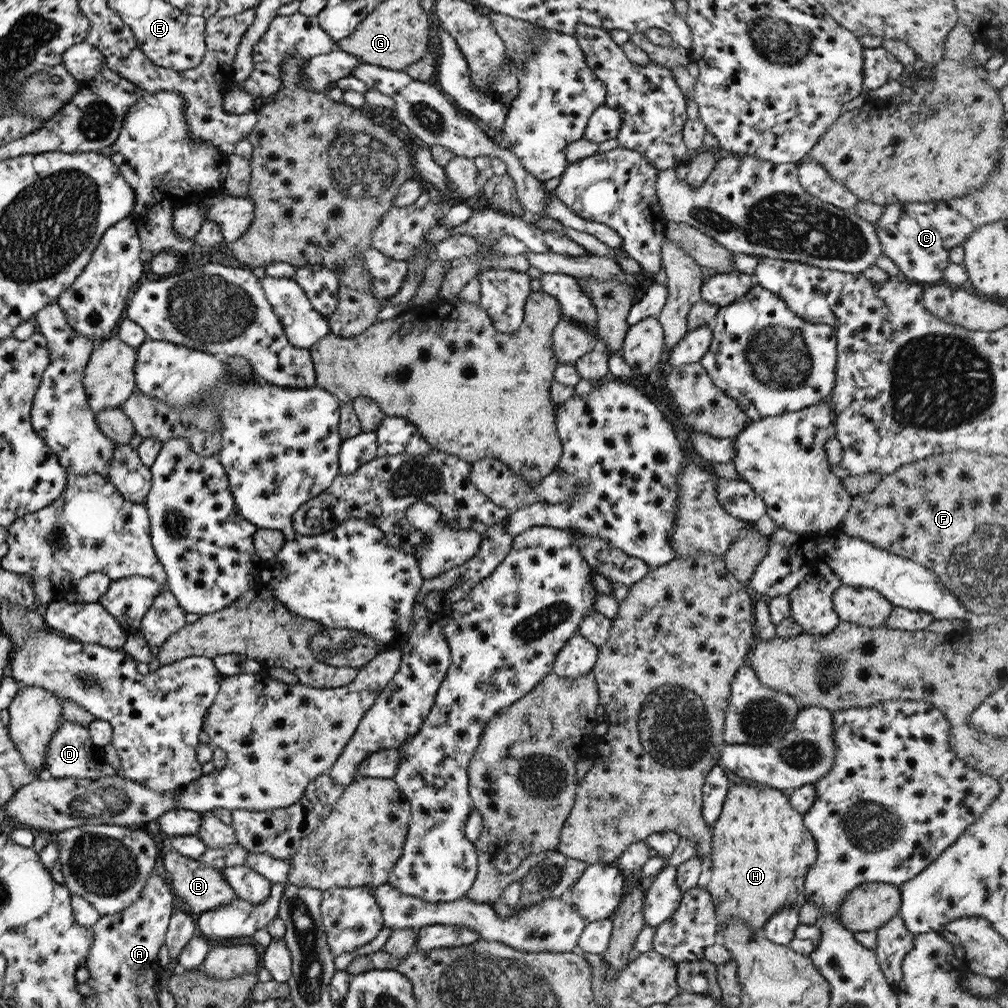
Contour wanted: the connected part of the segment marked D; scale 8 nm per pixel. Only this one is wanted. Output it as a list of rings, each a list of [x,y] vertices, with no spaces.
[[[64,719],[57,728],[57,733],[48,743],[46,770],[50,778],[89,778],[101,779],[105,776],[116,776],[120,770],[114,769],[105,762],[104,747],[92,745],[87,727]]]

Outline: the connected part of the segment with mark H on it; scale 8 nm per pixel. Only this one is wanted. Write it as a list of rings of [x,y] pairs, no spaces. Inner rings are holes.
[[[755,783],[731,785],[723,809],[711,831],[712,876],[706,889],[715,904],[718,928],[723,927],[731,918],[738,917],[753,931],[762,931],[774,913],[803,901],[805,876],[817,859],[817,844],[812,833],[804,826],[803,814],[790,804],[787,792]]]

